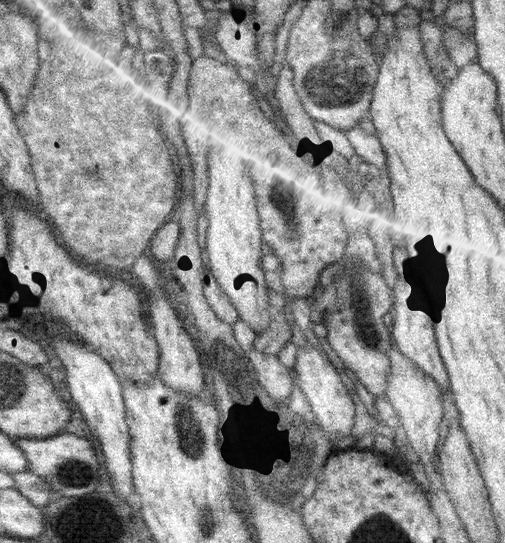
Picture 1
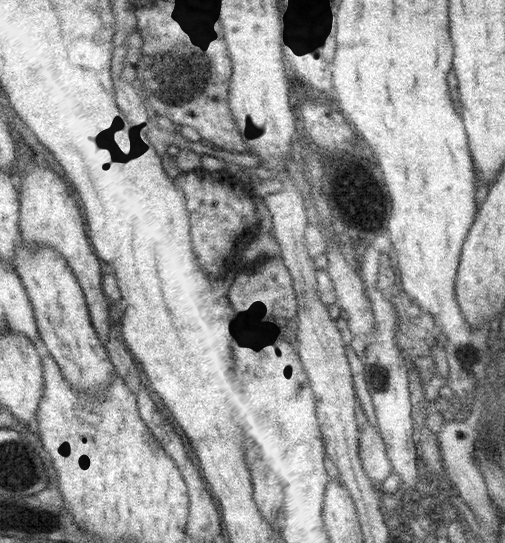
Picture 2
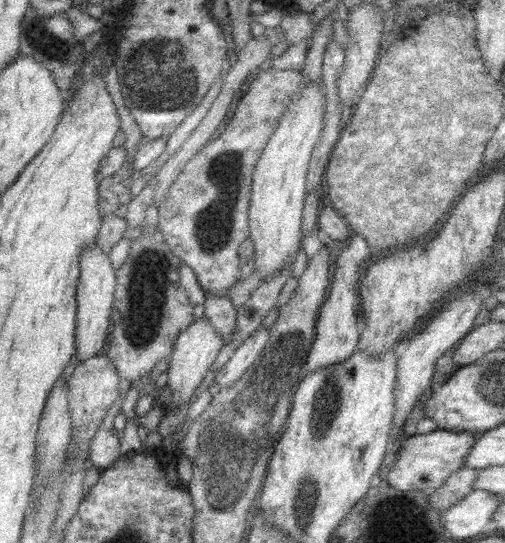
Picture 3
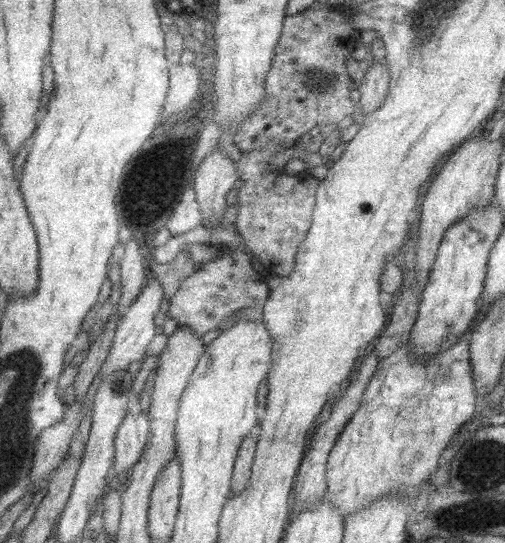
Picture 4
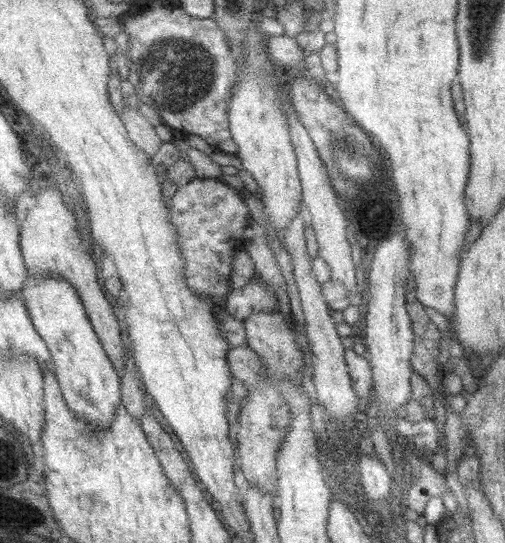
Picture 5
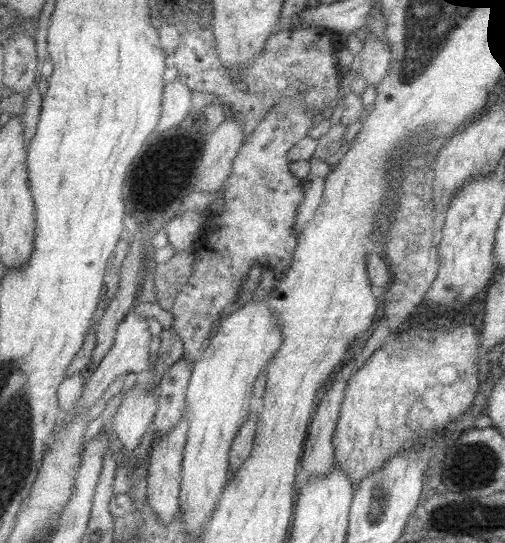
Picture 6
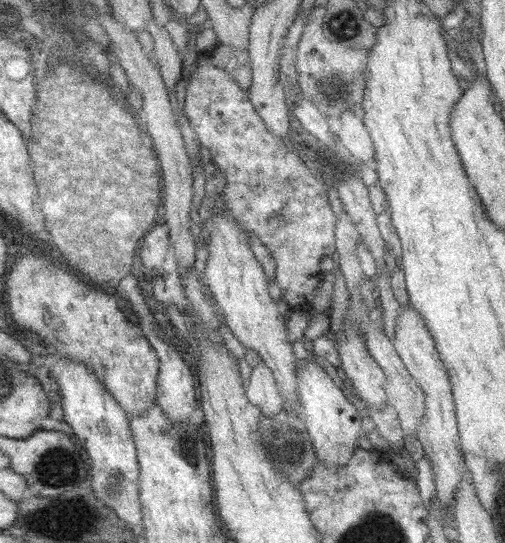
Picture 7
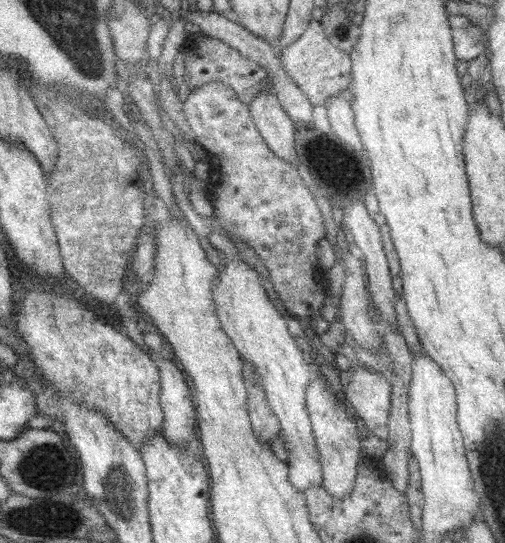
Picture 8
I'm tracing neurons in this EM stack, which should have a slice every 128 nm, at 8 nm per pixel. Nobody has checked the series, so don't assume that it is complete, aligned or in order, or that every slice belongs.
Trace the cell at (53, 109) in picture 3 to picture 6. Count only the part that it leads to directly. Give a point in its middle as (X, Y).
(8, 206)

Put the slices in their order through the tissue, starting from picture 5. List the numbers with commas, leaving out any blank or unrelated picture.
5, 2, 4, 6, 8, 7, 1, 3

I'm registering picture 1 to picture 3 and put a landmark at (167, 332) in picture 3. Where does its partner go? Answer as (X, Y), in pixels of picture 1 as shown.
(342, 335)

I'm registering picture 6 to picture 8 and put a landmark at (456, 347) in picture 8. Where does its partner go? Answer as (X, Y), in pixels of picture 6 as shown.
(48, 347)

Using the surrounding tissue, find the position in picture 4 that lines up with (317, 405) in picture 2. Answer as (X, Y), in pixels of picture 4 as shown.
(184, 410)

